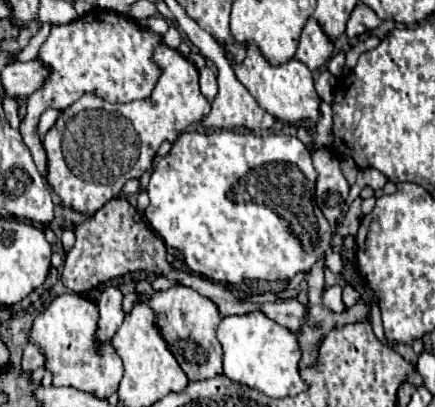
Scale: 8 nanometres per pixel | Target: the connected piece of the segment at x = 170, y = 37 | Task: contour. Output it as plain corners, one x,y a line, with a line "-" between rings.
172,25
166,33
164,33
164,43
170,47
170,49
178,49
178,45
184,41
184,37
180,35
180,31

